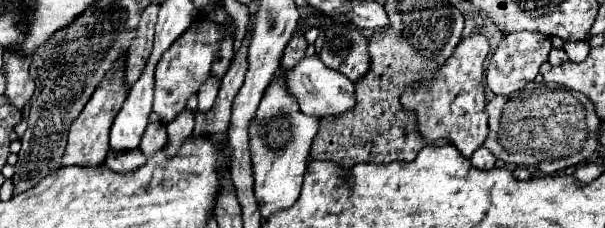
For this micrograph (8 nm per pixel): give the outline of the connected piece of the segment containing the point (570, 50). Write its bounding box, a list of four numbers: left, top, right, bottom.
[564,41,586,63]

